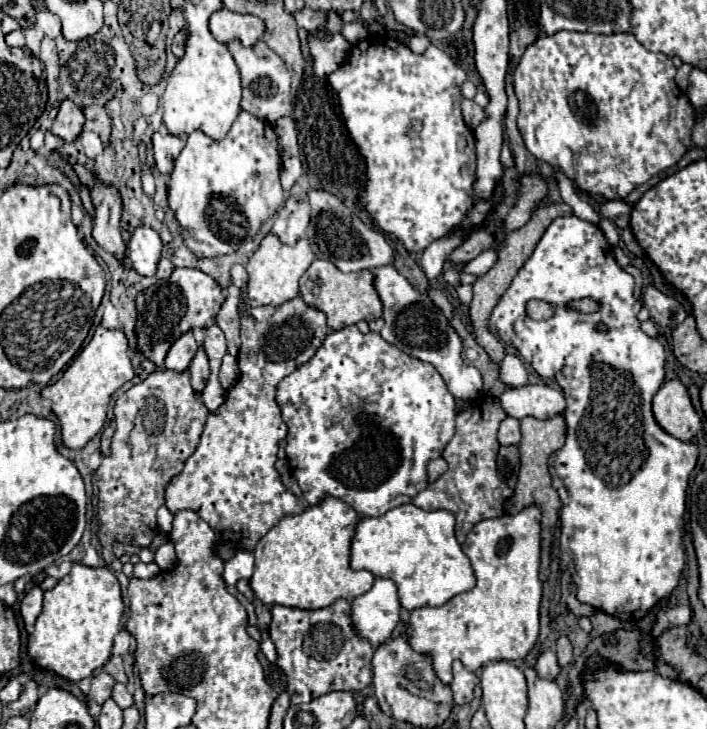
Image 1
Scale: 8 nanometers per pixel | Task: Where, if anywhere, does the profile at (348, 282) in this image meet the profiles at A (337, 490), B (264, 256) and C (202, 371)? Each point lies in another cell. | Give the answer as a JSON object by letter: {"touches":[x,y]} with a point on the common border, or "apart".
{"A":{"touches":[344,326]},"B":{"touches":[303,274]},"C":"apart"}

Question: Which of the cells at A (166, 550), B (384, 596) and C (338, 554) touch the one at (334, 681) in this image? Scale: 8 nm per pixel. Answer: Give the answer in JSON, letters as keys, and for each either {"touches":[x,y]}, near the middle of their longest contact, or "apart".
{"A":"apart","B":{"touches":[355,631]},"C":{"touches":[310,609]}}

